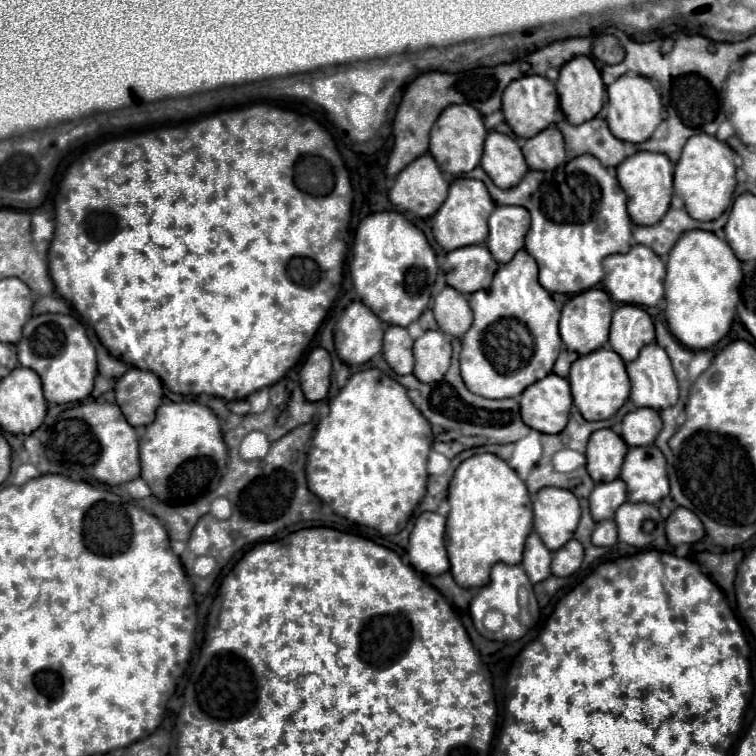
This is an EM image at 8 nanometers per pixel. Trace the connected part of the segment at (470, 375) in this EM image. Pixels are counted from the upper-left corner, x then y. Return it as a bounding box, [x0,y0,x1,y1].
[461,250,561,398]

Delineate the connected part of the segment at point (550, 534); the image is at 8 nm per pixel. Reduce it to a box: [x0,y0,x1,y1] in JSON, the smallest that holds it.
[533,488,581,550]

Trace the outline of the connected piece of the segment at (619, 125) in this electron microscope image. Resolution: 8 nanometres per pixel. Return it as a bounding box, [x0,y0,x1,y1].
[607,76,663,142]

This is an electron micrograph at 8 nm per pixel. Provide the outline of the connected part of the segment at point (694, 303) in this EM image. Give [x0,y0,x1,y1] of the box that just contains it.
[665,230,742,350]

